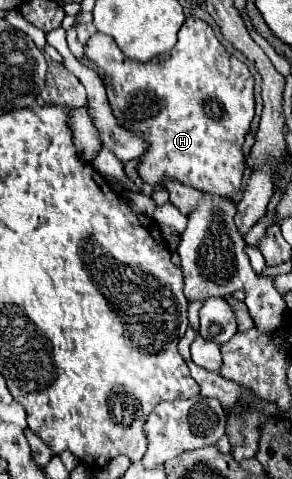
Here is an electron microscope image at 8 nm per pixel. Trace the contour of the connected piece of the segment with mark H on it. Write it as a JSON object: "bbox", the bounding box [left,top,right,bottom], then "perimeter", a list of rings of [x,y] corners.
{"bbox":[84,16,254,198],"perimeter":[[[196,16],[186,18],[184,26],[178,32],[176,46],[168,54],[156,56],[150,62],[134,62],[134,60],[126,58],[122,54],[122,50],[114,44],[114,40],[110,40],[110,36],[100,34],[100,32],[96,32],[94,36],[88,38],[88,42],[84,44],[84,54],[86,54],[86,58],[90,62],[94,62],[104,72],[104,86],[106,86],[106,92],[108,92],[108,102],[110,102],[112,114],[118,120],[118,124],[122,124],[124,128],[130,128],[130,132],[138,132],[138,136],[142,136],[146,140],[146,144],[148,144],[148,150],[146,150],[146,154],[142,154],[138,158],[138,168],[136,168],[138,174],[140,174],[140,178],[142,178],[142,182],[146,182],[146,184],[164,184],[168,180],[174,180],[174,182],[180,182],[180,184],[186,184],[186,186],[192,186],[192,188],[198,188],[198,190],[206,190],[206,192],[214,190],[216,194],[226,196],[226,198],[234,196],[234,192],[240,190],[240,182],[242,182],[244,168],[246,168],[244,166],[242,146],[244,146],[244,136],[250,130],[250,122],[254,118],[254,76],[246,68],[244,62],[240,62],[236,56],[230,56],[224,50],[224,46],[220,44],[220,40],[214,36],[214,30],[210,28],[210,24],[206,24],[204,20],[200,20]]]}

